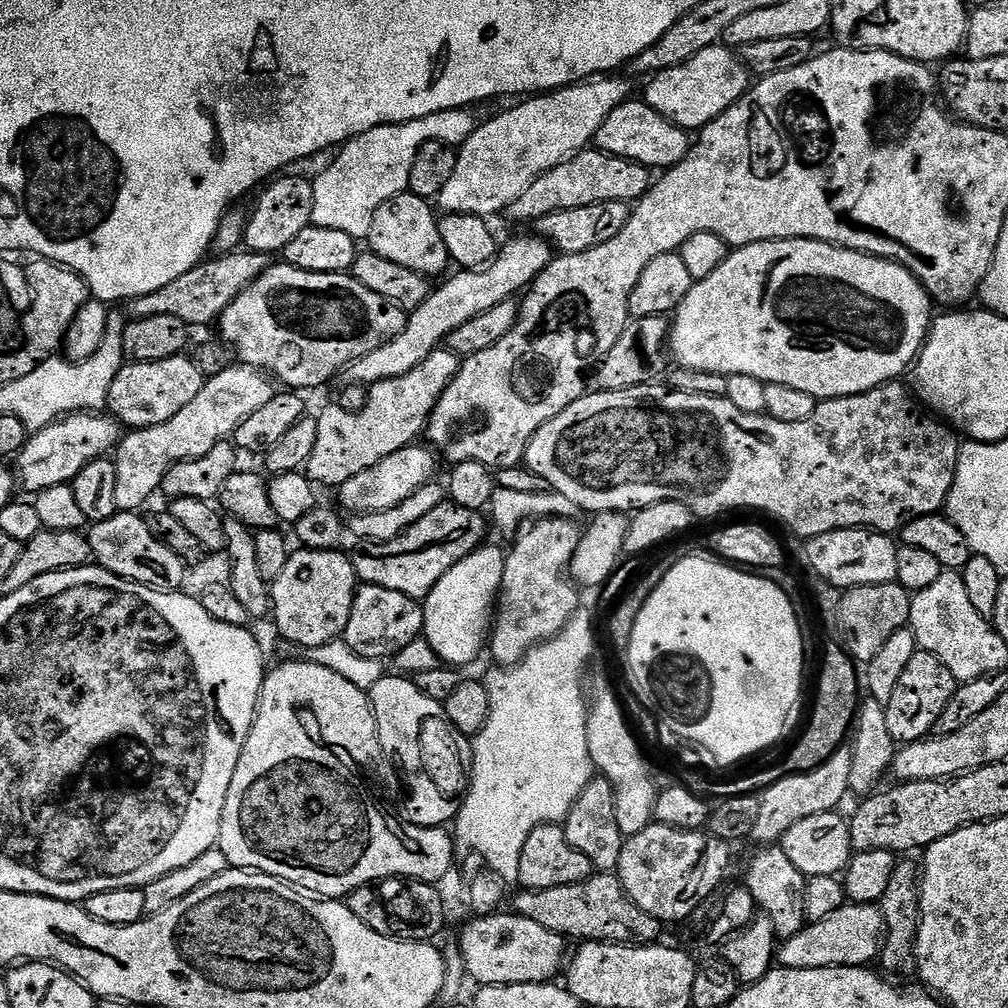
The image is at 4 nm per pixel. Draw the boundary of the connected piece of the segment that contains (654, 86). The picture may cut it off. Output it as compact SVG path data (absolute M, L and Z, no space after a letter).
M713 46L702 50L685 64L655 73L649 80L652 81L649 82L648 89L642 93L644 103L671 124L685 130L699 130L714 122L730 106L737 104L750 87L748 67L727 46Z

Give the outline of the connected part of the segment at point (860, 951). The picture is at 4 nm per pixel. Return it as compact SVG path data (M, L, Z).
M845 903L830 918L808 924L794 937L785 939L778 948L782 968L858 968L868 966L880 955L886 929L879 907L875 904Z

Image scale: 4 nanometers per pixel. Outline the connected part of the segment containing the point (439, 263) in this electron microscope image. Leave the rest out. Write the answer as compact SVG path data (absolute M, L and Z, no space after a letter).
M410 191L390 198L390 202L382 202L370 226L370 234L366 238L367 247L390 262L398 262L398 266L406 266L406 270L411 272L429 278L443 277L443 272L450 268L450 257L446 242L442 242L437 213L432 213L428 204L431 203L425 197L415 196Z

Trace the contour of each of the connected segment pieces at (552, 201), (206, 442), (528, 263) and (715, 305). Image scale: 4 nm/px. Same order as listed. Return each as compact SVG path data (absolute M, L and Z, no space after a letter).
M599 150L577 152L568 160L563 160L546 174L542 174L506 210L512 220L541 220L546 214L570 210L578 206L590 206L598 202L638 202L654 183L654 176L642 164L623 160L617 156L607 156Z
M233 366L217 376L207 377L198 398L194 398L194 402L190 402L190 406L182 406L182 410L178 410L178 414L174 414L174 418L170 418L158 426L129 431L127 433L129 436L117 446L116 456L114 455L116 473L118 474L118 483L114 490L117 509L121 512L139 513L140 507L155 492L161 491L164 475L175 464L182 460L202 458L202 454L210 454L210 450L214 450L214 446L227 441L235 433L237 426L246 418L250 418L250 414L254 414L254 410L266 406L266 402L270 402L270 398L274 394L274 387L272 388L271 383L273 384L273 381L259 368Z
M529 234L510 241L505 248L503 245L491 264L475 270L457 271L457 276L453 280L445 279L445 284L437 292L436 289L429 291L426 302L410 313L402 334L387 340L378 350L351 365L346 372L347 379L354 384L371 386L380 380L393 380L402 374L410 374L410 370L414 370L414 366L421 364L431 352L437 351L448 336L462 326L462 322L470 322L470 318L478 318L478 314L498 306L503 300L513 299L517 295L515 292L523 293L553 259L551 243Z
M763 240L762 242L754 242L747 244L745 248L735 249L722 262L722 266L718 266L718 270L714 270L714 274L710 274L705 280L698 280L693 283L692 288L686 294L686 298L679 306L676 307L674 319L670 324L670 341L672 340L672 356L677 360L681 369L690 372L713 372L719 376L749 376L750 378L758 378L763 384L781 384L782 386L790 386L794 390L802 390L802 394L810 394L815 396L817 401L837 400L843 396L857 396L863 392L874 390L880 384L891 384L901 379L900 375L907 373L909 369L916 363L916 357L920 354L920 349L924 347L924 342L928 338L928 333L932 327L934 319L934 301L928 295L928 291L922 287L920 281L912 275L909 268L903 268L901 264L897 264L894 260L884 260L880 256L870 256L867 252L856 252L853 248L840 248L836 244L827 244L821 240Z

